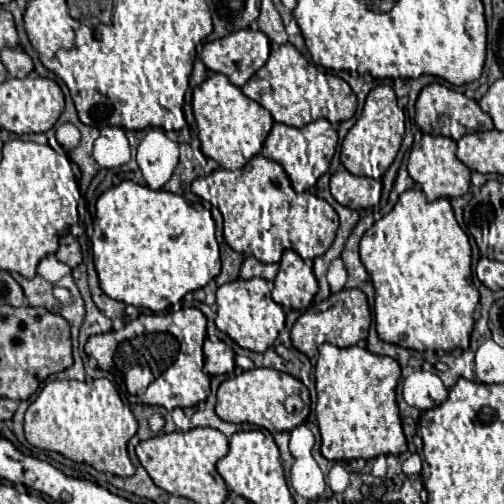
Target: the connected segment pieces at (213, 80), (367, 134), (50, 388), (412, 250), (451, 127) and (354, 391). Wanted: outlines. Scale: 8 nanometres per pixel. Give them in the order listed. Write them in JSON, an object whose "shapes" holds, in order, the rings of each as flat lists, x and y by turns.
{"shapes":[[[221,73,209,75,199,87,193,89,193,115,197,121,203,155,215,159,223,169,229,171,241,169,251,157,255,157,261,151,275,123,265,107,245,97,241,89,231,85,229,79]],[[377,85,371,89,365,101,363,115,357,119,357,123,349,129,341,143,341,163,347,167,353,175,365,175,373,179,381,179,387,167,393,163,403,135,405,135,405,115,397,105,395,91,389,85]],[[55,379,49,381,37,399,29,405,25,413,25,437,31,445,39,449,49,449,65,455,71,461,87,463,103,473,113,473,119,477,133,475,135,467,127,455,127,441,137,433,137,421,131,409,121,401,117,389,109,379,93,379,93,381,75,381,75,379]],[[421,189,401,193,395,207,365,231,359,251,375,285,375,323,383,341,415,351,451,351,453,347,469,347,479,291,471,279,469,237,459,227,449,199,435,199,429,203]],[[431,83,431,85,423,87,417,97,415,109,417,109,415,123,419,125,419,129,423,133,429,133,433,137,445,135,445,137,459,141,467,133,493,129,493,119,479,107,477,101,473,101,473,99,465,97,463,93,457,93,455,89,449,89,447,85,441,85,441,83]],[[323,343,319,347,317,365,317,425,321,433,321,453,329,461,351,461,351,459,373,459,379,455,401,455,407,451,407,441,401,429,399,407,395,401,395,389,401,379,401,367,393,357,383,357,369,353,365,347,335,347,331,343]]]}

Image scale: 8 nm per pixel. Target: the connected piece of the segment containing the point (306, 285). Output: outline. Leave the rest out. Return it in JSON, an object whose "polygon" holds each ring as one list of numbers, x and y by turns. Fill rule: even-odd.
{"polygon":[[291,249,285,251,273,283,273,301,279,303,285,311,307,309,317,293,317,279,313,269,307,267,305,261]]}

